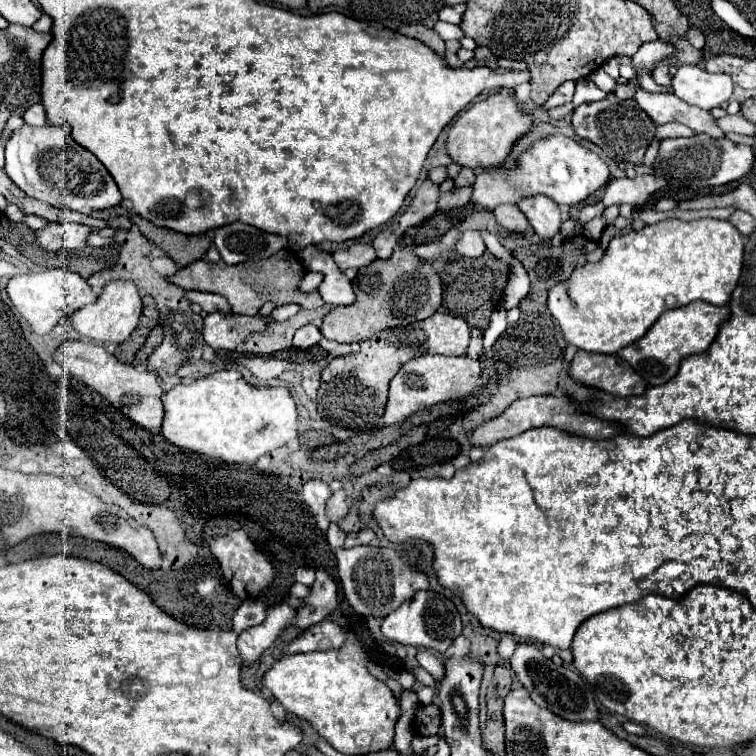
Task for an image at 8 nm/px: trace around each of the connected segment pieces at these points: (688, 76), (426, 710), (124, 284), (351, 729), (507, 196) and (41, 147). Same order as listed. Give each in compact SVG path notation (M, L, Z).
M681 65L671 77L671 89L681 101L711 111L731 97L733 81L723 73L713 75L701 67Z
M421 705L417 709L417 717L413 721L413 729L417 735L437 735L441 725L441 711L437 705Z
M121 279L121 281L107 283L95 303L77 309L77 313L73 313L69 319L75 327L75 331L81 333L83 337L89 337L89 339L101 341L101 343L105 343L105 341L123 343L137 327L139 317L141 317L141 297L137 293L137 287L131 281Z
M329 615L347 634L347 641L337 651L313 651L313 653L297 653L289 657L281 657L273 663L273 667L265 673L263 685L273 693L275 701L299 719L305 719L333 749L343 755L365 755L371 751L383 751L393 747L395 723L401 715L397 699L393 691L379 679L375 679L367 671L367 653L359 639L353 635L348 619L343 615Z
M553 135L535 141L533 147L525 151L509 169L497 169L493 173L475 173L475 183L471 185L471 203L493 211L501 203L517 203L523 197L543 193L559 205L577 205L585 201L591 193L595 193L599 187L603 187L607 179L609 167L597 153L581 147L577 141L565 135Z
M67 125L19 127L5 143L5 173L29 197L61 209L89 213L115 207L123 201L109 171L97 157L93 157L93 153L89 153L71 139L71 129Z

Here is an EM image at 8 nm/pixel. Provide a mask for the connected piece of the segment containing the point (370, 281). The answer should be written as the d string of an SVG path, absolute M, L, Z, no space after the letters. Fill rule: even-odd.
M395 251L393 257L387 261L377 259L371 265L361 267L357 277L353 279L353 287L357 293L357 301L349 307L331 309L331 313L327 313L323 319L321 333L329 341L339 343L365 341L383 329L431 317L443 301L439 275L427 261L419 259L411 251ZM377 277L381 281L379 289L377 289ZM407 289L409 289L409 305L407 305Z

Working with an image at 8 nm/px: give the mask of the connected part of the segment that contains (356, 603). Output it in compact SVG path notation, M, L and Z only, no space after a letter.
M351 547L351 549L337 549L335 557L339 559L339 579L343 585L343 593L349 601L349 605L359 615L371 615L371 617L385 617L393 613L401 603L413 599L417 591L425 591L429 587L429 581L425 575L415 575L415 569L411 567L413 555L405 555L401 551L395 551L391 547Z

